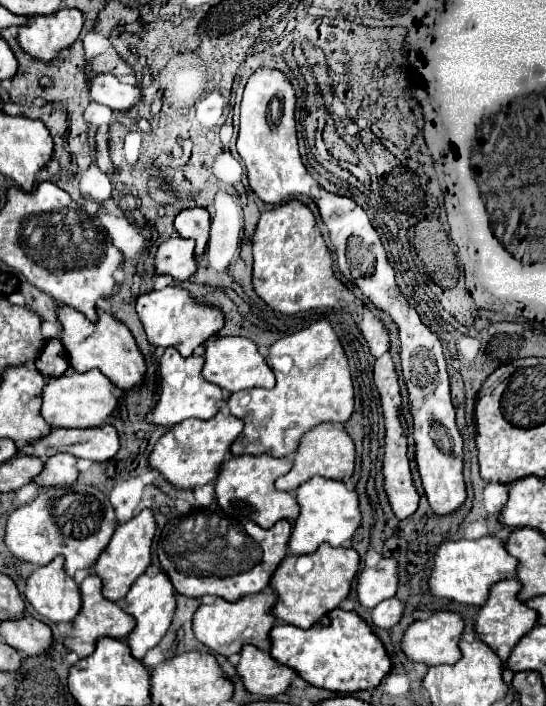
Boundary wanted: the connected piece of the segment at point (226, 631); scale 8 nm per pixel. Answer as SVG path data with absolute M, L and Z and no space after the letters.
M265 589L255 595L247 595L239 601L221 601L215 599L215 603L201 605L193 617L193 631L195 637L211 647L215 653L221 653L225 657L241 653L241 645L257 645L261 651L269 651L269 629L277 625L277 619L273 619L273 605L277 605L277 593L273 589Z

